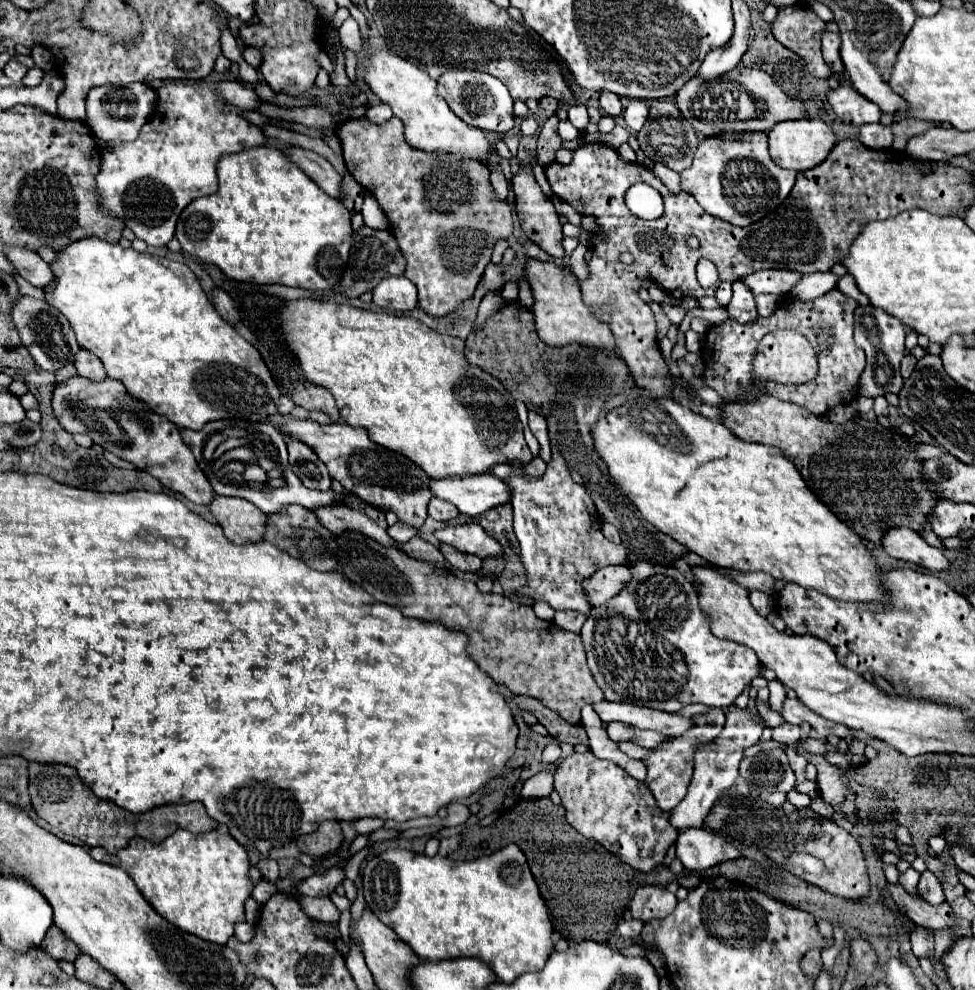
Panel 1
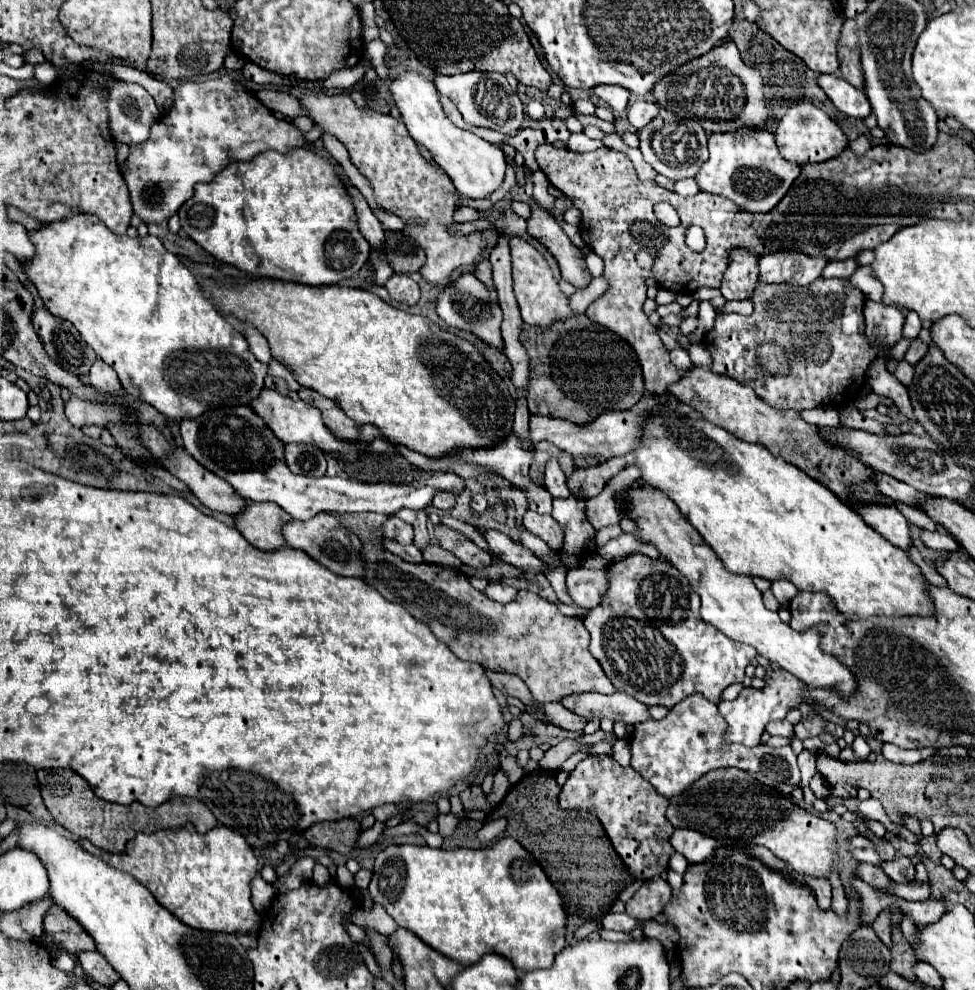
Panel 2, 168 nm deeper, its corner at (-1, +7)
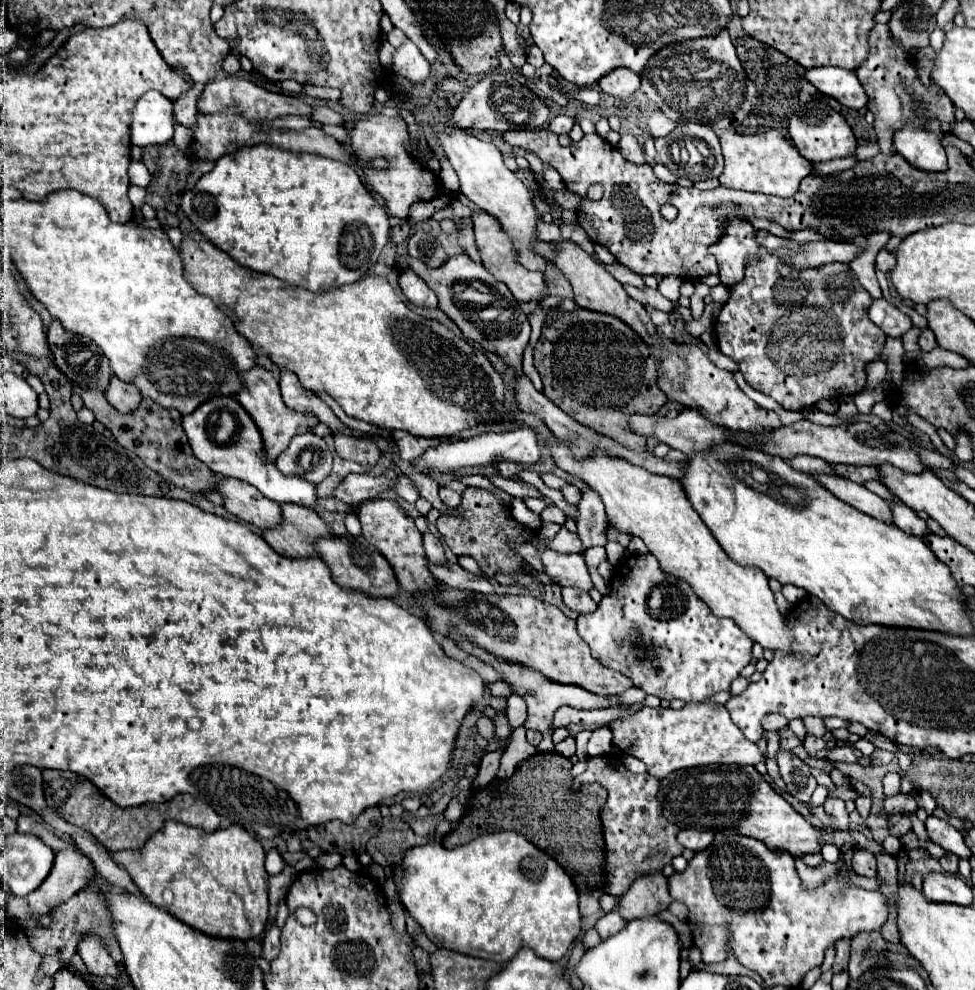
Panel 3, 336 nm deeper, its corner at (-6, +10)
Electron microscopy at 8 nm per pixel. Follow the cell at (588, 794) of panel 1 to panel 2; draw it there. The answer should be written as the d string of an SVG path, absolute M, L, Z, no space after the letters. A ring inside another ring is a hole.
M608 754L586 756L568 776L560 792L560 806L566 810L586 810L594 812L602 822L614 850L620 854L624 864L636 878L654 878L668 868L668 856L674 848L670 844L670 834L674 826L666 820L668 798L656 794L654 786L648 784L632 766L620 766ZM566 790L566 806L564 806Z

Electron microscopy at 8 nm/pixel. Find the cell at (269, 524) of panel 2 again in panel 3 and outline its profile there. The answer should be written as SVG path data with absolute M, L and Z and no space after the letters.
M281 505L283 523L275 529L265 529L263 539L281 555L293 559L315 557L313 543L323 537L333 537L327 523L313 511L301 505Z

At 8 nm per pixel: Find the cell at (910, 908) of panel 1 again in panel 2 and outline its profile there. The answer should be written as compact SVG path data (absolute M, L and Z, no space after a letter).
M860 864L858 868L858 878L862 878L864 882L868 882L870 886L874 888L880 888L880 890L888 890L890 888L890 878L882 872L880 866L872 866L872 864Z

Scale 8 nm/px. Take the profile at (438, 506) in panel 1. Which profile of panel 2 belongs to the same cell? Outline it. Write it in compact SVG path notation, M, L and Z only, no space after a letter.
M438 492L432 500L432 506L442 512L450 512L454 508L454 504L456 504L456 498L454 498L454 494L448 494L448 492Z

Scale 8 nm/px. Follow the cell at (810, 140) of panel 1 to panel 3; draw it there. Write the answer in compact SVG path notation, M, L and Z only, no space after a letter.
M811 101L811 103L799 107L791 115L787 129L789 129L789 135L795 143L795 147L799 149L799 153L803 157L807 157L811 163L829 161L829 159L837 159L837 157L849 157L857 149L855 135L853 135L853 129L849 127L849 123L831 105L821 103L821 101Z

